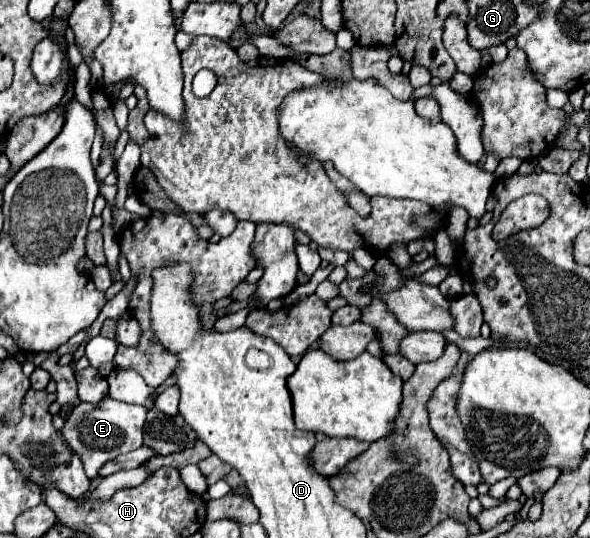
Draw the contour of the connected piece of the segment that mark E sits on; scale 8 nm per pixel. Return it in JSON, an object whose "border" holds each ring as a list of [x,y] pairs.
{"border":[[[104,395],[98,403],[78,403],[68,413],[62,435],[72,447],[76,455],[122,455],[138,449],[144,443],[144,425],[146,419],[146,407],[122,403],[112,399],[110,395]]]}

